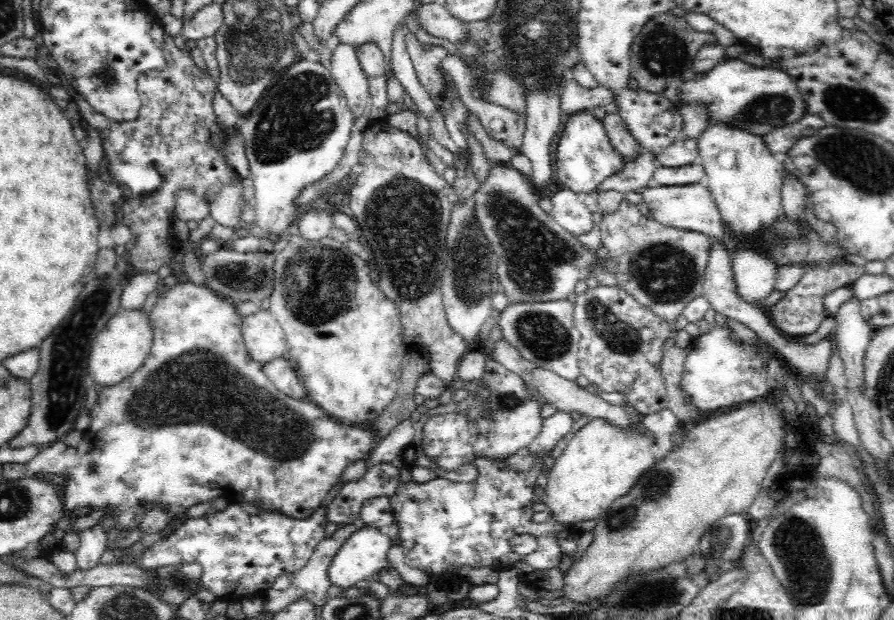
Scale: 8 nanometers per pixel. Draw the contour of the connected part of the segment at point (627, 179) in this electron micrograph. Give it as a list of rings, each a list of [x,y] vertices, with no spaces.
[[[641,148],[636,158],[627,159],[620,172],[608,176],[596,186],[592,194],[597,196],[599,192],[616,190],[616,192],[640,191],[653,184],[655,153]]]

